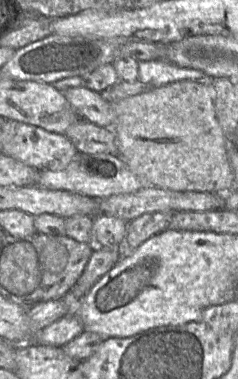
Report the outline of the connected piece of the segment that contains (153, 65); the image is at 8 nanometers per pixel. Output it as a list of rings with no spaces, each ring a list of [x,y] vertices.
[[[166,60],[139,61],[138,66],[138,79],[155,87],[181,80],[202,81],[210,85],[212,79],[198,69],[179,67]]]

